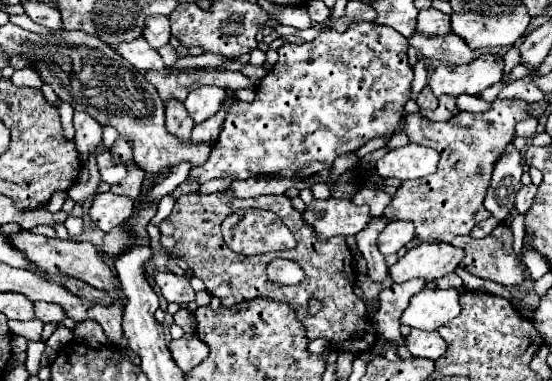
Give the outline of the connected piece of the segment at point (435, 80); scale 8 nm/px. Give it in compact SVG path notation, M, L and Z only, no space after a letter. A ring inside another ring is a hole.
M484 54L476 58L472 64L464 66L452 68L448 64L440 64L432 72L428 86L436 96L442 94L448 94L452 98L458 98L462 94L476 96L482 90L498 84L502 80L502 72L504 72L502 58L494 54Z

